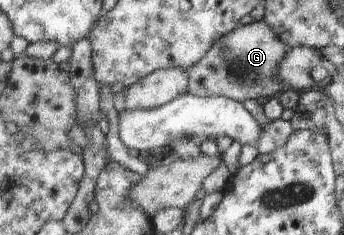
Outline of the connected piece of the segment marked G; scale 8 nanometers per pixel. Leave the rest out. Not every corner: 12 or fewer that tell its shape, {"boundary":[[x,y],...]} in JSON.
{"boundary":[[265,19],[189,70],[189,92],[273,99],[291,47]]}

